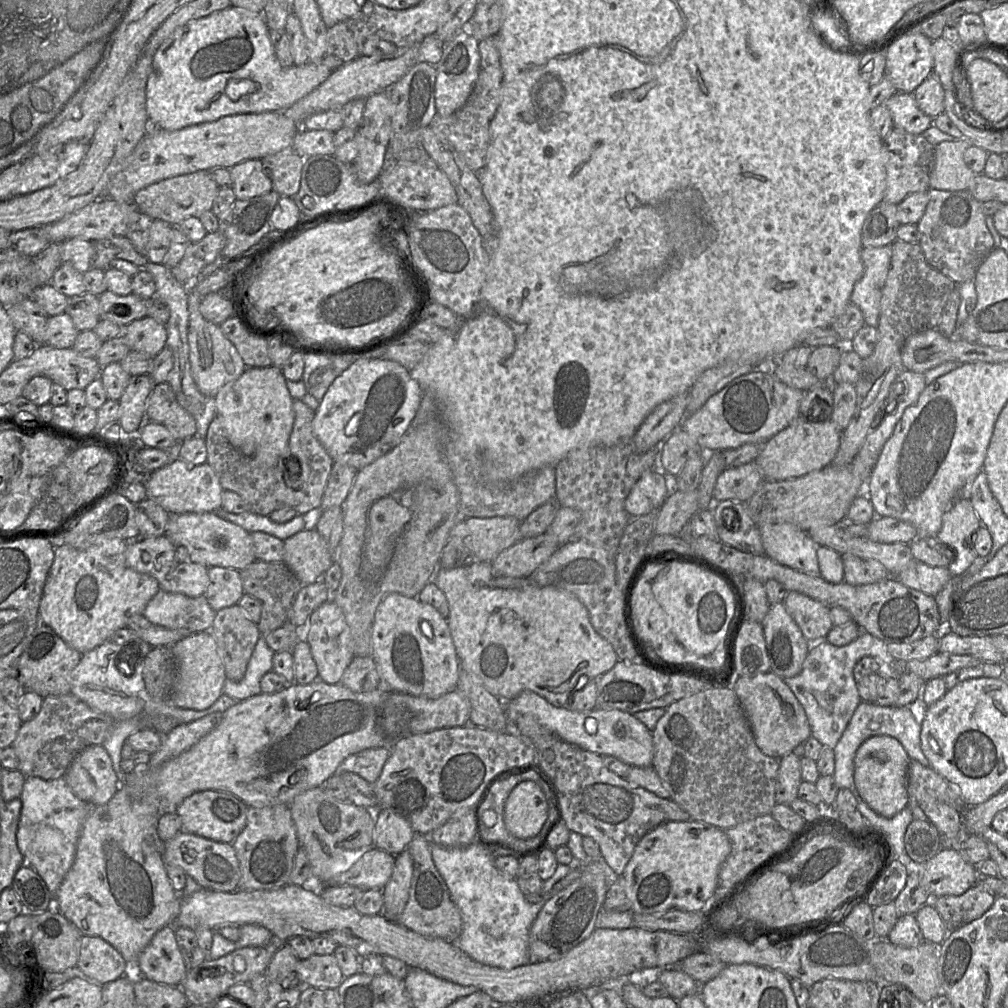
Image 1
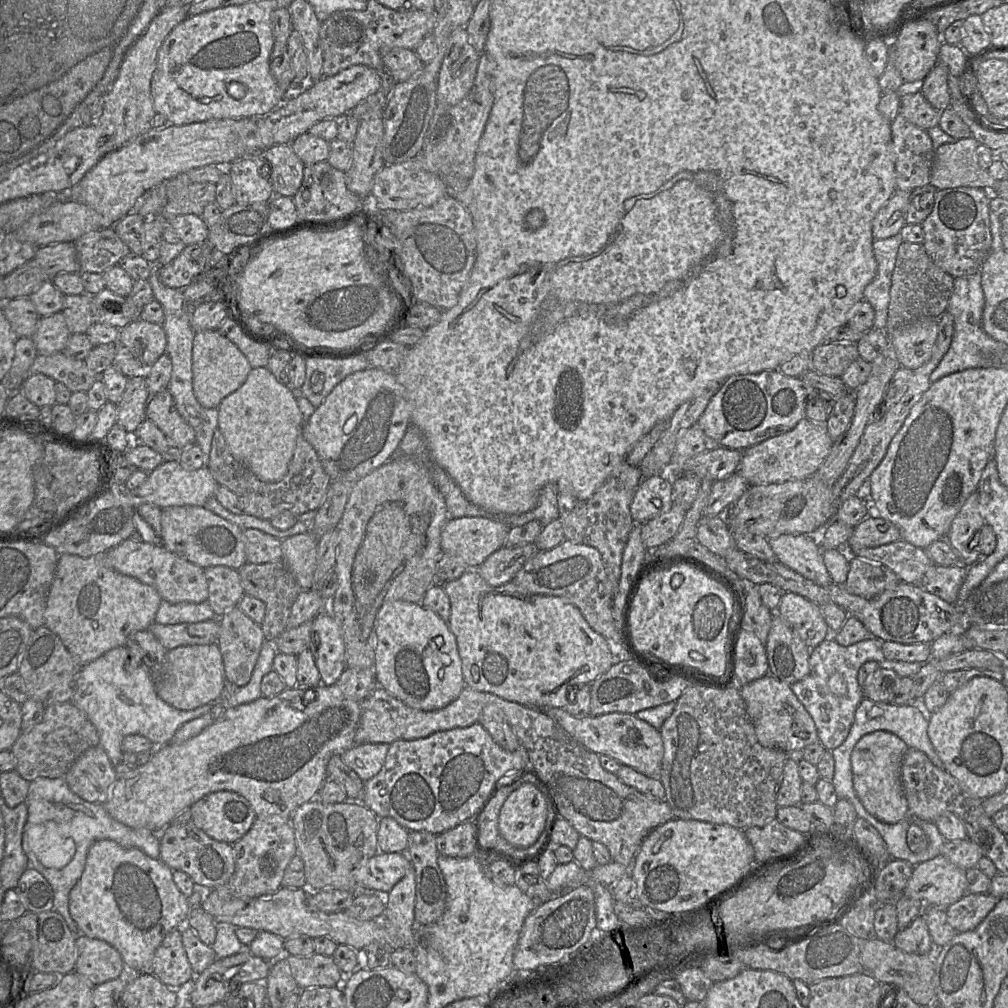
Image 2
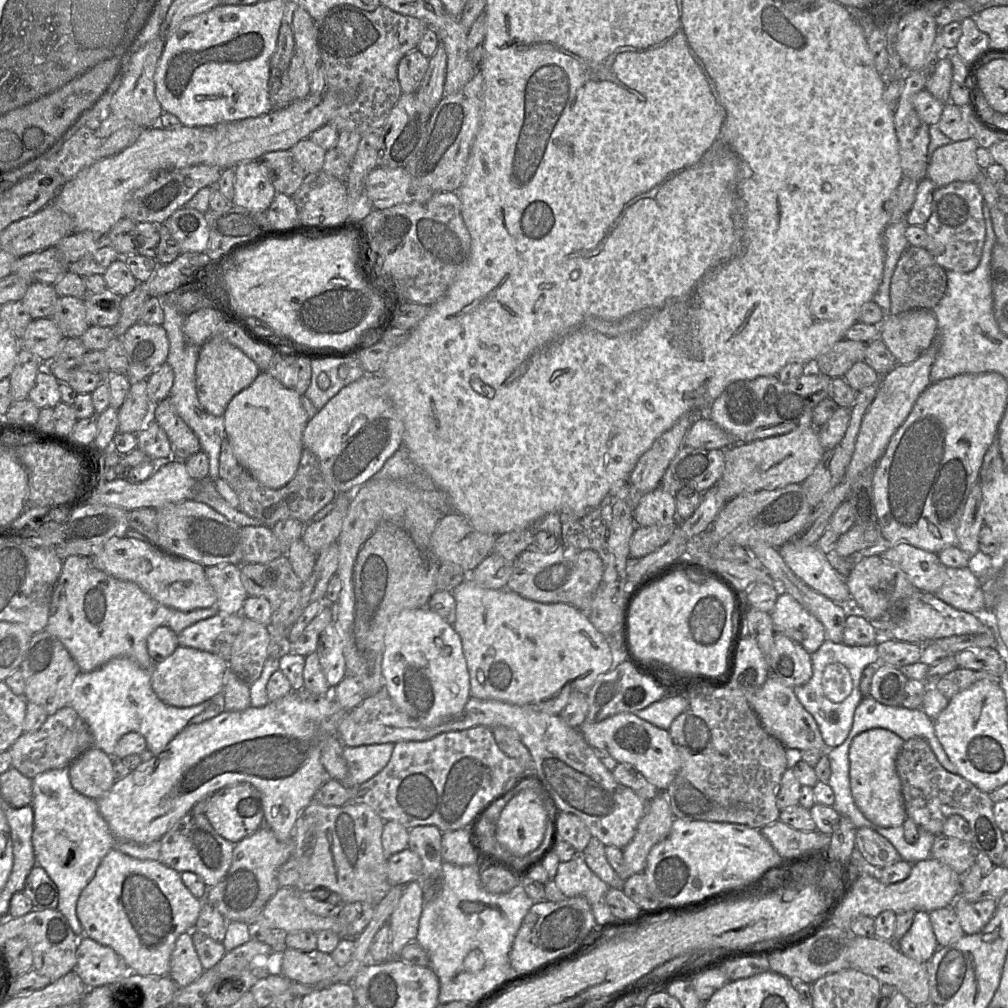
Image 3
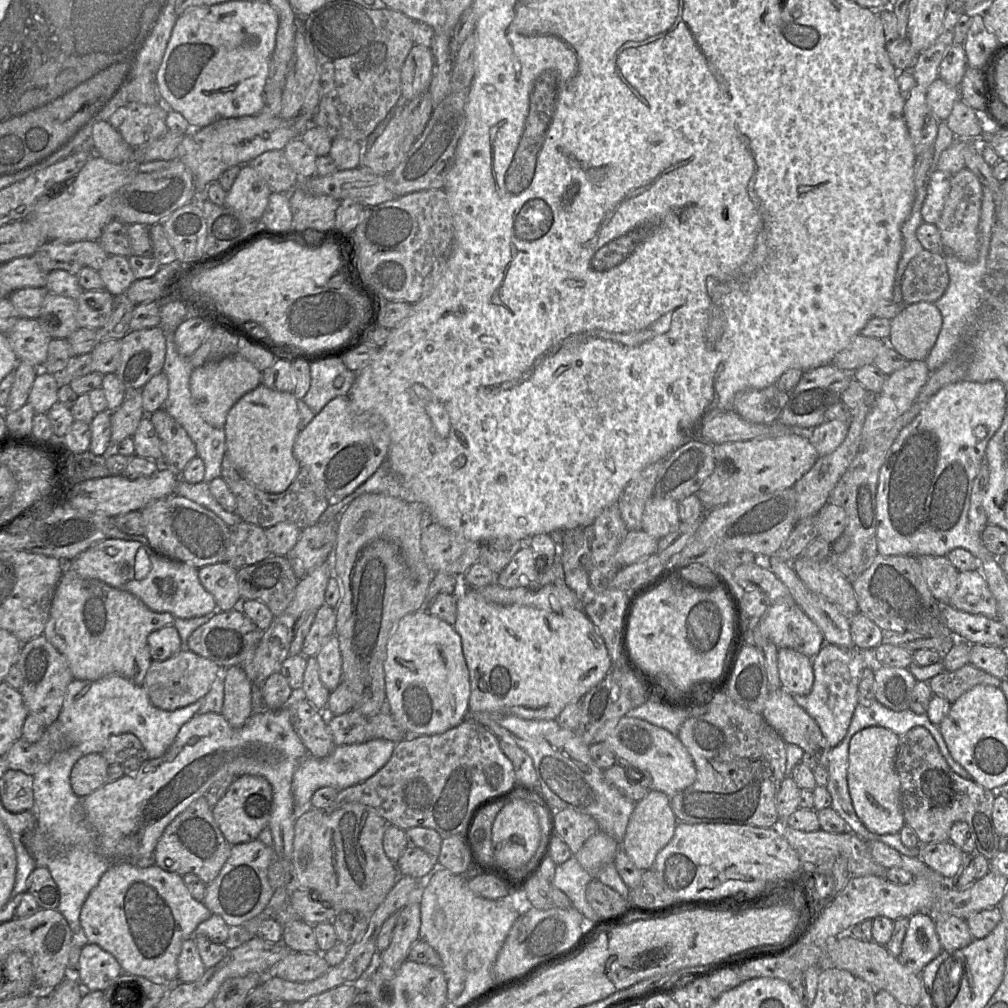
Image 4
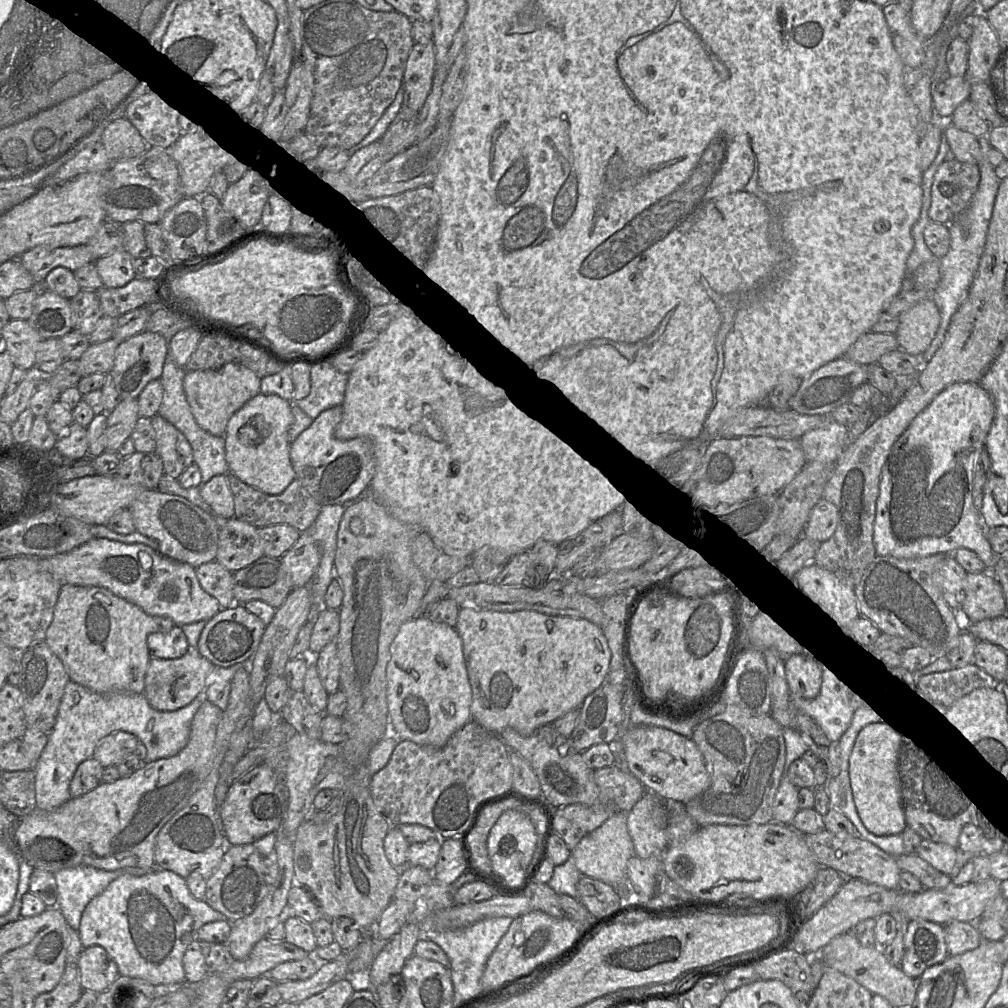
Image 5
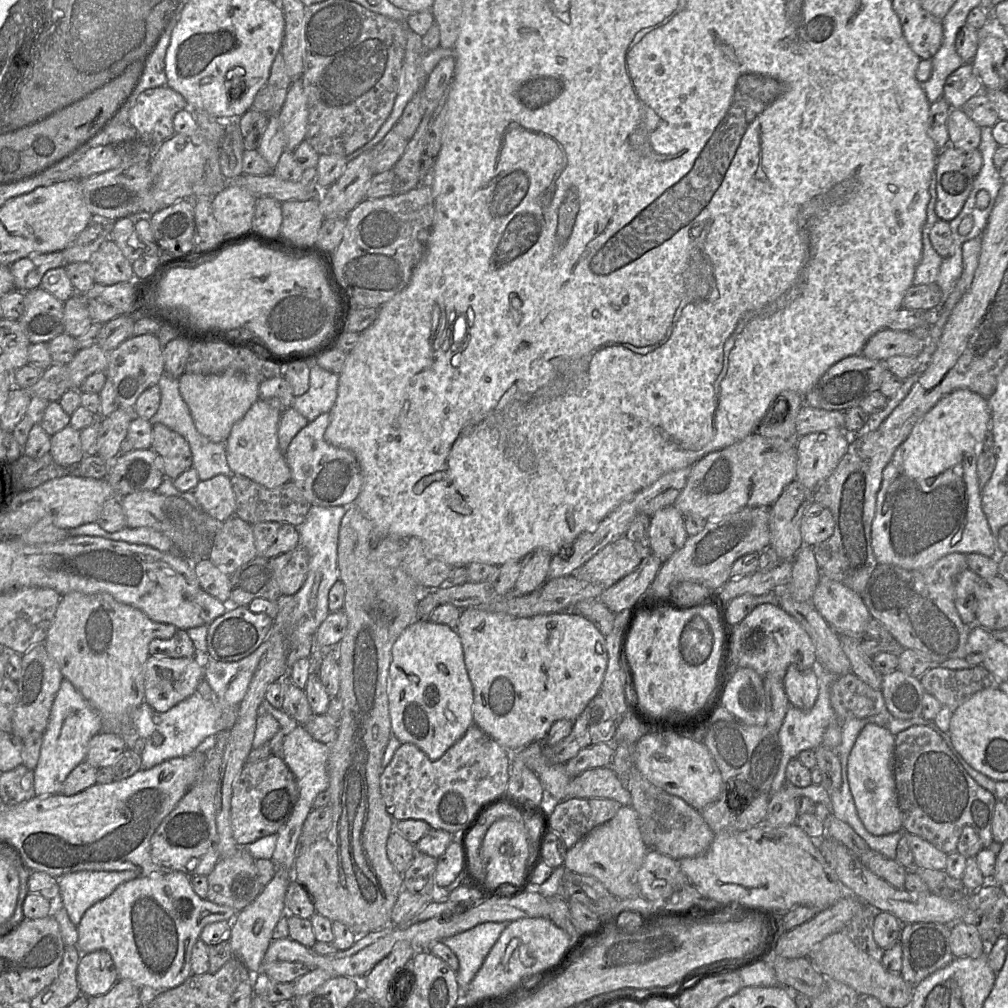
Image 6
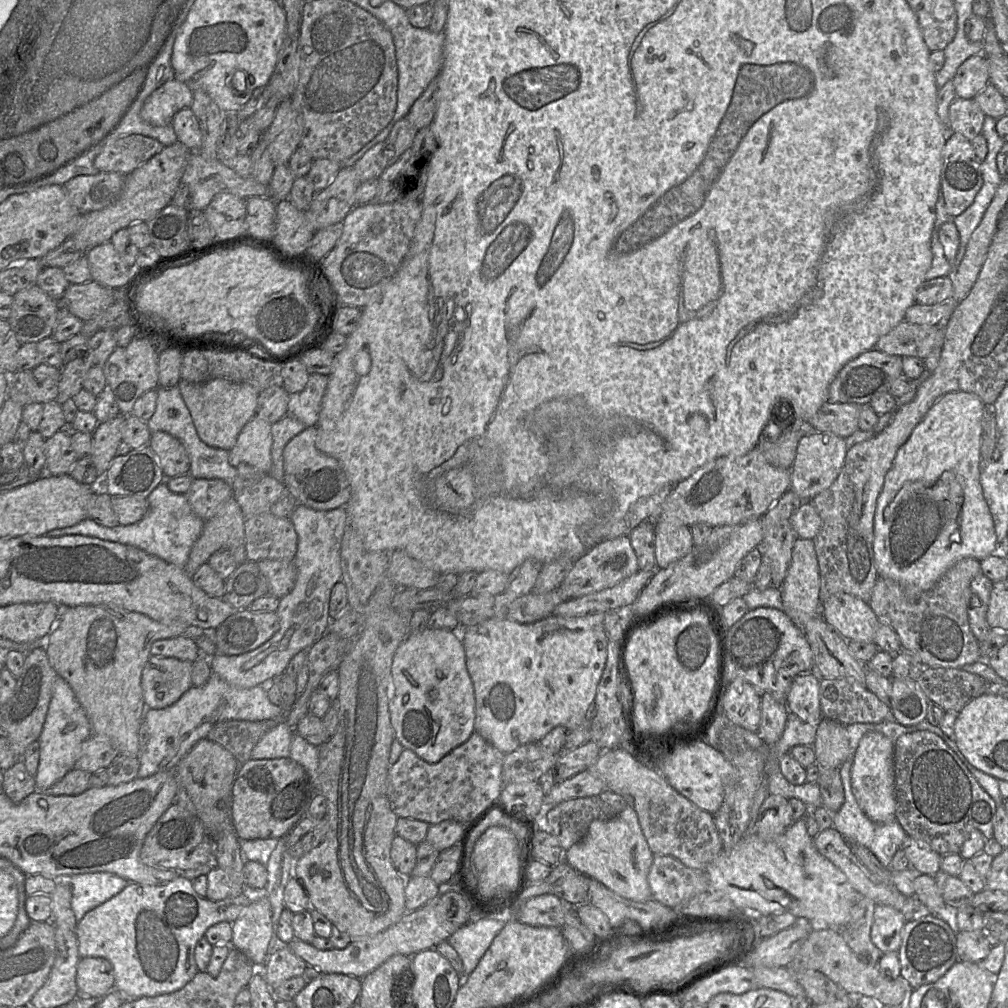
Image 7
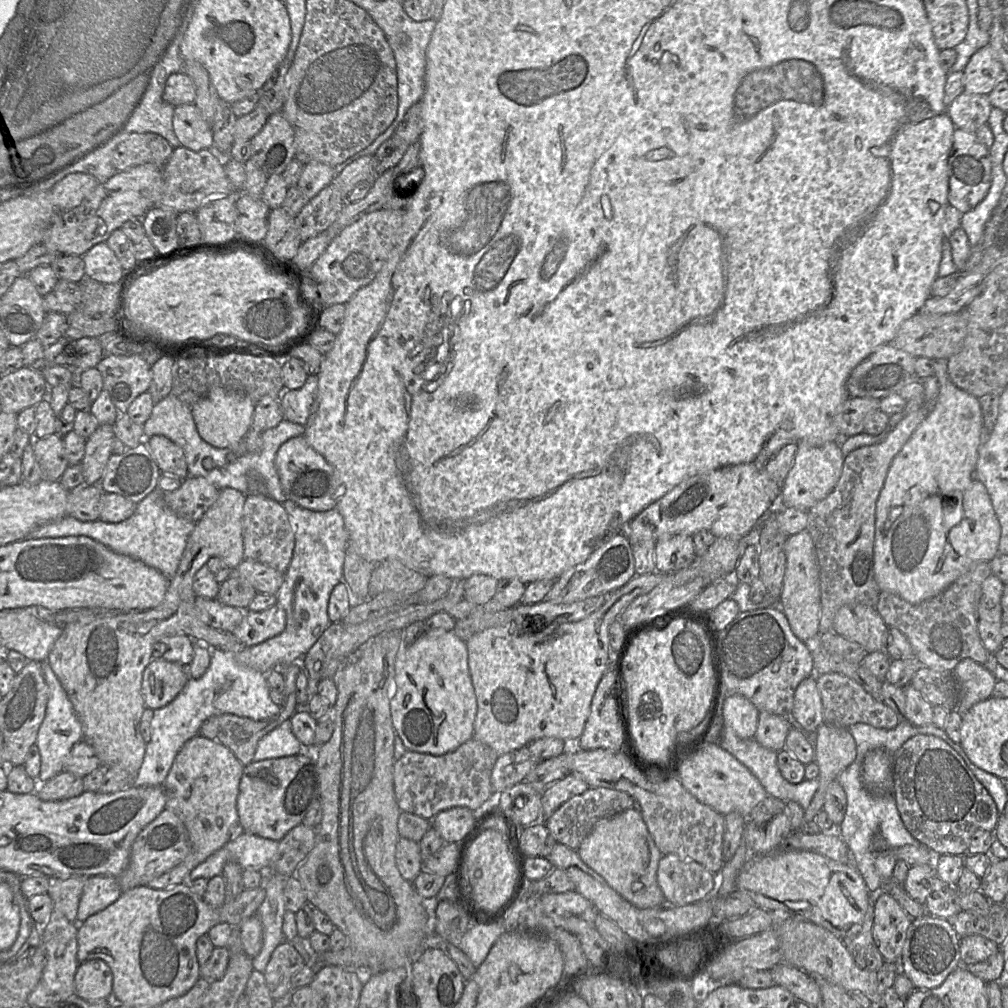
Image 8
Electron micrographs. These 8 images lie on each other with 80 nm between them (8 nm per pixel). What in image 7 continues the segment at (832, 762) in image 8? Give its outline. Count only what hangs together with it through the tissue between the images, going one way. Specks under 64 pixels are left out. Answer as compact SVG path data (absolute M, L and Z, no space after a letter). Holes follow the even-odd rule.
M823 718L813 744L816 764L825 768L840 768L849 757L849 739L846 726Z

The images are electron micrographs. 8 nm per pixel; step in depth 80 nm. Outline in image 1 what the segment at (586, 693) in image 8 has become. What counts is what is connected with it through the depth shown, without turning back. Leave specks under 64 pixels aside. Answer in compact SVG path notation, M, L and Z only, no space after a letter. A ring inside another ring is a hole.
M472 561L468 565L452 569L438 568L432 582L444 592L449 604L450 612L447 623L460 660L460 668L476 677L490 693L503 701L510 701L521 692L530 690L541 695L556 707L567 706L571 694L581 688L583 681L598 679L618 662L618 656L613 646L594 629L585 605L568 591L554 586L538 586L529 577L497 577L492 572L491 562L488 561Z

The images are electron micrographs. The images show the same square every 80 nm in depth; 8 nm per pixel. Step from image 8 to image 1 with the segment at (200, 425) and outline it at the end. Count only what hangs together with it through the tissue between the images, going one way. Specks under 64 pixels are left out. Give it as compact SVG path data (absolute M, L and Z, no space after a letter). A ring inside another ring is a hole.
M188 287L189 359L192 377L199 391L204 395L215 397L224 385L239 378L247 367L235 346L222 333L220 326L202 316L200 312L202 298L195 290Z

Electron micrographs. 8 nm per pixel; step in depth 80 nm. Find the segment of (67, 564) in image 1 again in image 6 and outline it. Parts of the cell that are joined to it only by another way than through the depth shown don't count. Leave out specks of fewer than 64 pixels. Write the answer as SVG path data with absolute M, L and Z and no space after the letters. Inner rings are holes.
M71 592L61 596L59 601L55 617L51 627L48 630L44 645L48 653L52 656L55 662L58 664L59 669L63 677L69 680L77 691L83 696L83 698L89 703L89 705L99 714L104 732L112 732L120 735L127 746L126 750L132 750L135 742L139 738L137 735L131 721L132 712L140 706L145 699L144 693L144 666L150 656L149 654L149 643L153 639L170 639L178 629L171 624L160 623L151 620L147 617L142 611L137 608L121 603L114 599L111 595L107 593L94 593L94 594L85 594L81 592Z

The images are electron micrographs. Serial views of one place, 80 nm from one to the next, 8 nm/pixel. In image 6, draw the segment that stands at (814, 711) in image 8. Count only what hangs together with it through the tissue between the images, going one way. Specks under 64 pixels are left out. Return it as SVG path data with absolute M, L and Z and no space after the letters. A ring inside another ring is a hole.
M790 665L783 679L789 705L802 711L809 711L818 696L818 678L812 669L801 671L797 665Z

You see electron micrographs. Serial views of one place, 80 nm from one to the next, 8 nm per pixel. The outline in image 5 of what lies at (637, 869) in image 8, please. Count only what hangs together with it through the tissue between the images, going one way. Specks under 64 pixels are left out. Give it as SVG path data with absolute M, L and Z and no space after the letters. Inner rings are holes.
M620 810L585 836L571 851L571 859L582 875L601 880L613 887L627 886L627 863L634 855L634 845L627 828L627 813Z

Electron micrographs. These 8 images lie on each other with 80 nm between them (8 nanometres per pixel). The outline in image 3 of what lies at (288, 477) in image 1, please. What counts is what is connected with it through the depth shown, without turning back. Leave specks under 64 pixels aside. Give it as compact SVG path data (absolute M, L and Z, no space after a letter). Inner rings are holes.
M225 437L221 443L219 456L219 477L226 481L239 498L239 510L256 518L267 527L273 527L278 521L295 518L307 524L312 517L328 503L333 502L337 493L325 480L319 462L314 453L304 448L297 471L283 487L272 489L255 480L235 458L232 447Z

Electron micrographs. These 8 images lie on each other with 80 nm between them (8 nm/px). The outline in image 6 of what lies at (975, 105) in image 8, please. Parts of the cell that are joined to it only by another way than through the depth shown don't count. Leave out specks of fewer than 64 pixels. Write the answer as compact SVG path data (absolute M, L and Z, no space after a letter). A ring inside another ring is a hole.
M960 108L950 110L947 120L950 145L968 153L978 149L981 127L970 119Z

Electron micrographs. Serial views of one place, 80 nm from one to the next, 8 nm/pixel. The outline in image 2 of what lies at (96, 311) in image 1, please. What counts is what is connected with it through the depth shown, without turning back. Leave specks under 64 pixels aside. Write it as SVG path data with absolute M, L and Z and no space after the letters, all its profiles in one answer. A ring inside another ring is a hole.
M86 293L65 295L61 313L71 334L86 334L87 330L94 324L92 296Z

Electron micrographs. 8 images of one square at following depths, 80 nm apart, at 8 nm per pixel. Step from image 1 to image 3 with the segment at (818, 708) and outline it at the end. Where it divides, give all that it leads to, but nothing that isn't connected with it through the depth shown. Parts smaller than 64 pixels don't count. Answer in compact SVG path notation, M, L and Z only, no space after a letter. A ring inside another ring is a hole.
M825 640L821 647L811 654L811 662L813 670L811 679L806 684L793 688L793 691L802 706L815 719L826 746L828 748L834 748L841 745L848 737L855 710L863 699L859 689L863 670L867 666L877 666L880 663L877 643L868 646L846 646L843 643L834 643L830 640Z

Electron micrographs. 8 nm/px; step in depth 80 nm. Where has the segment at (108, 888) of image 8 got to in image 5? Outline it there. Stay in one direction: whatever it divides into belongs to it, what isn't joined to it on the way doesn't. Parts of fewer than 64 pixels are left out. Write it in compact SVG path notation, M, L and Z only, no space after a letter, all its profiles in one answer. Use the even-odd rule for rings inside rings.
M91 866L66 868L54 873L58 888L57 908L63 914L68 925L78 930L82 913L87 904L100 895L107 886L118 877L128 874L142 876L149 869L127 867L106 871Z

